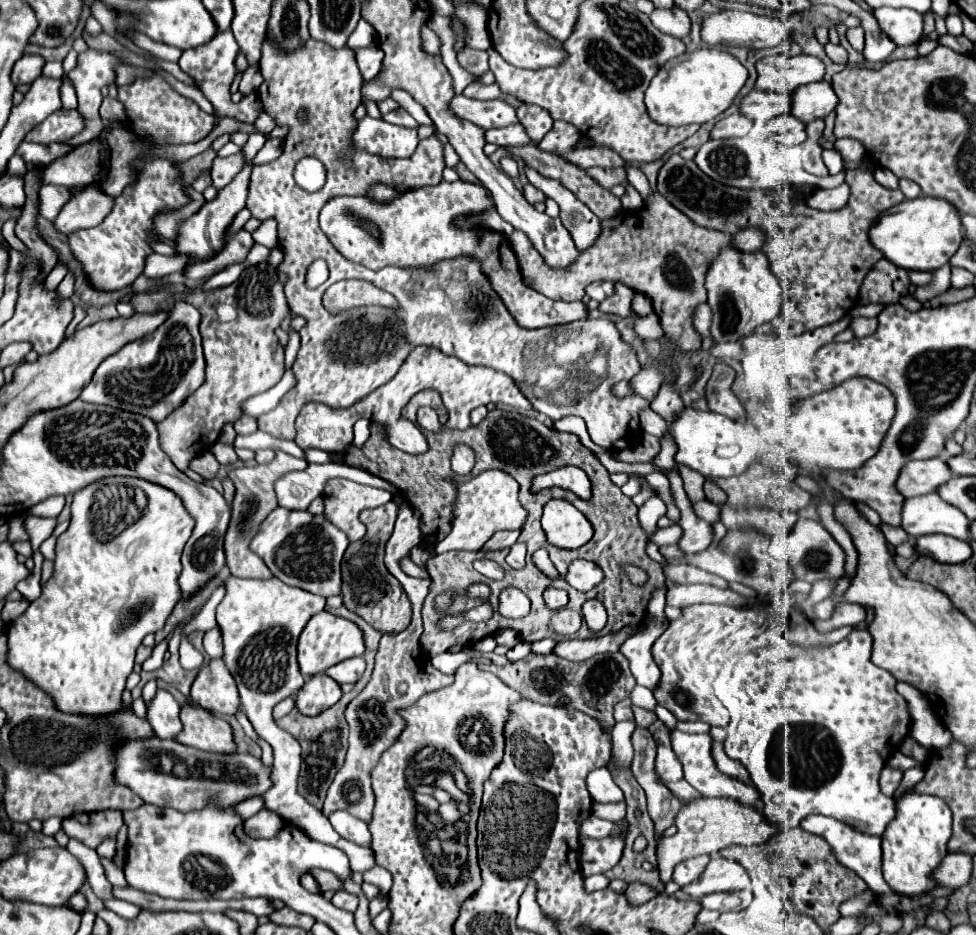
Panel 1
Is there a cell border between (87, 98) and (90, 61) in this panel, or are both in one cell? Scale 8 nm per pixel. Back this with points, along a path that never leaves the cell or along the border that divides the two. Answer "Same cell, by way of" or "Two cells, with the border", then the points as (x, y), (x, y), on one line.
Same cell, by way of (87, 80)

